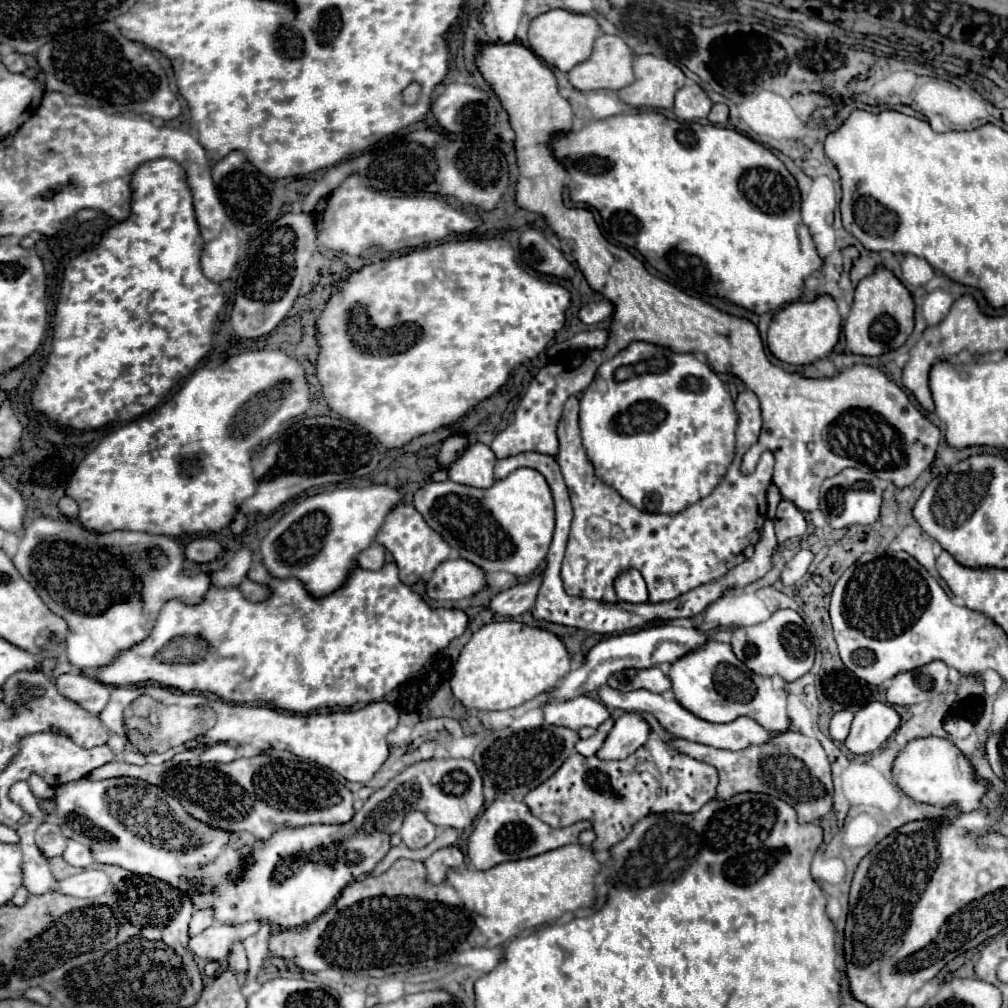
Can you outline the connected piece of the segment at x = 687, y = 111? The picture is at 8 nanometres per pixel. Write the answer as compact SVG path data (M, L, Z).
M688 85L682 87L676 93L676 103L674 103L674 113L682 121L692 121L692 119L702 119L710 113L712 101L708 95L702 91L698 85Z

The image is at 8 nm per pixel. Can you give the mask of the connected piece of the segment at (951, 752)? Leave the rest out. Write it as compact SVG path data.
M940 737L912 739L896 755L892 763L892 775L900 791L920 803L932 803L940 807L954 807L960 813L972 813L980 807L982 797L992 787L990 781L974 777L970 759L950 741Z

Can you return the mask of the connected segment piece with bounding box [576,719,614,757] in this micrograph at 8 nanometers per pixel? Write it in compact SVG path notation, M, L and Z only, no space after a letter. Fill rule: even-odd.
M614 719L604 721L604 723L598 727L596 735L592 735L590 739L580 739L580 741L578 741L576 751L578 751L578 753L582 753L584 757L596 755L596 751L602 747L602 743L606 741L606 737L608 737L608 733L610 733L610 729L612 729L612 727L614 727Z

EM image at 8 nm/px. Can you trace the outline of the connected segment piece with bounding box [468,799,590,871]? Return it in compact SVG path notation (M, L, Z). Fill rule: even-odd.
M498 799L492 809L494 811L484 811L482 813L482 817L478 819L478 823L474 827L474 833L468 839L468 857L470 857L472 865L480 871L492 869L492 867L496 867L500 863L506 863L506 861L536 857L536 855L542 855L546 851L564 847L568 843L576 843L578 835L584 829L590 827L588 821L580 821L580 823L574 823L574 825L564 827L564 829L554 829L554 827L546 825L544 821L540 821L538 817L534 817L526 803L518 803L518 801ZM498 803L504 803L506 807L502 807L502 809L510 809L510 811L498 811L500 809ZM490 817L498 817L498 821L494 821Z

